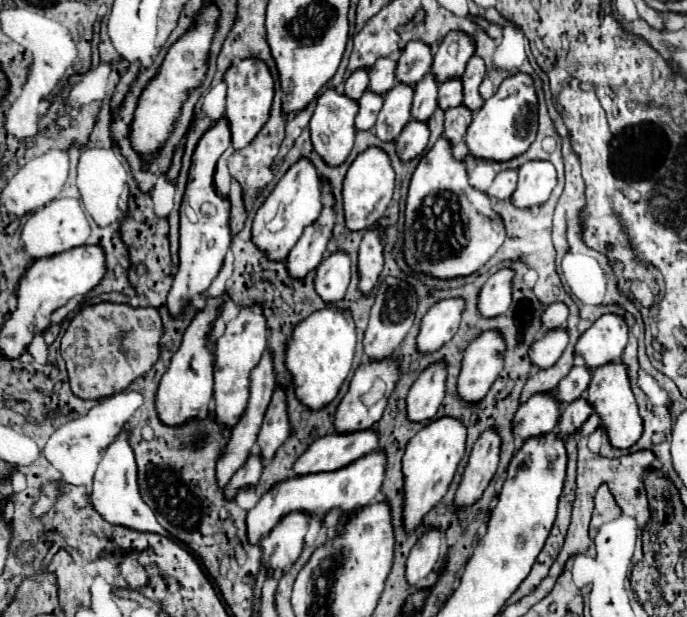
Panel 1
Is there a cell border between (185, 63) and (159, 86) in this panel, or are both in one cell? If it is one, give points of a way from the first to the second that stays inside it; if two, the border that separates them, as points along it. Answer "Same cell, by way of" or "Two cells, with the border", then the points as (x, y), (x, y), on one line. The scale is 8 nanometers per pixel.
Same cell, by way of (169, 71)

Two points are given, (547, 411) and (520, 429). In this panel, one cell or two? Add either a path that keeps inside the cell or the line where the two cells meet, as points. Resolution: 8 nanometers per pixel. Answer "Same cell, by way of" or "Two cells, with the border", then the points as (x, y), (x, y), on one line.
Same cell, by way of (545, 418)

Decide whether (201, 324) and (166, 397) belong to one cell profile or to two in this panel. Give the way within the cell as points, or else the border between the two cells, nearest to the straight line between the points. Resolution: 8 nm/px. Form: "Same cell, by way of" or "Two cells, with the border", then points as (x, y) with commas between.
Same cell, by way of (180, 375)

